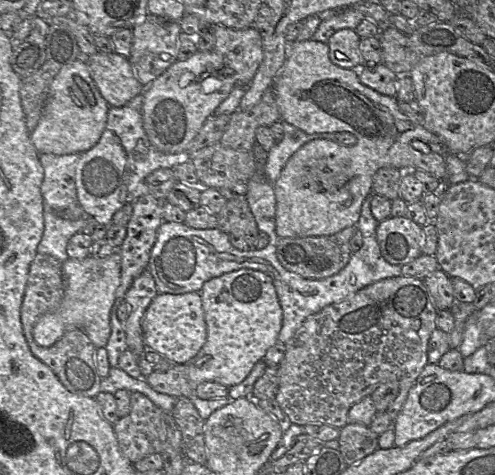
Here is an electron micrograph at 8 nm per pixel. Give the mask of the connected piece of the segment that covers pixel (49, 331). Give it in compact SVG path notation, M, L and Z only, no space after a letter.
M119 250L105 258L87 256L84 259L68 259L62 263L63 299L54 312L44 314L33 328L34 340L43 347L55 344L71 328L79 328L87 334L96 348L106 347L111 335L111 308L120 283L121 257Z

